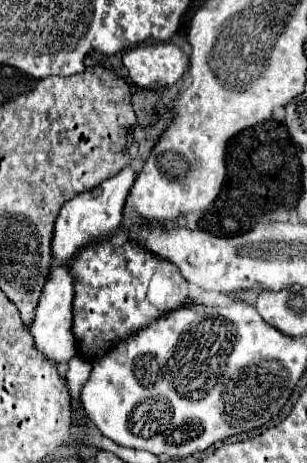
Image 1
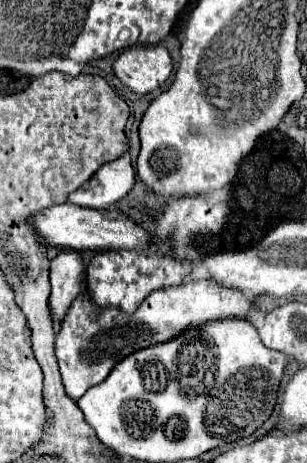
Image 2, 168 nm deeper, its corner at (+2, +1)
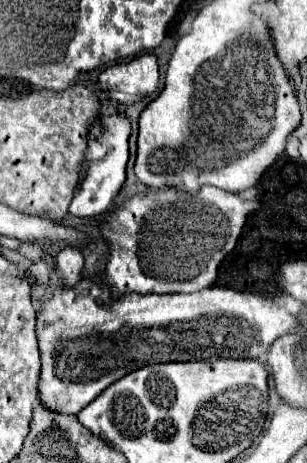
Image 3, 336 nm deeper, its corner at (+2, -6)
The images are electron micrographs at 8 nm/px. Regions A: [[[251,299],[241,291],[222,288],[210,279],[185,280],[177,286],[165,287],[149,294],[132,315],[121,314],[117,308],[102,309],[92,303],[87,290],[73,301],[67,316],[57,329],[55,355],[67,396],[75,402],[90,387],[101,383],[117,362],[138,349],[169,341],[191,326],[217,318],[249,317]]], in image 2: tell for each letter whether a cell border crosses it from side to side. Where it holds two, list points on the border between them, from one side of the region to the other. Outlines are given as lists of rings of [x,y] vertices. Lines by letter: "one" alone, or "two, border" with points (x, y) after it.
A: one

